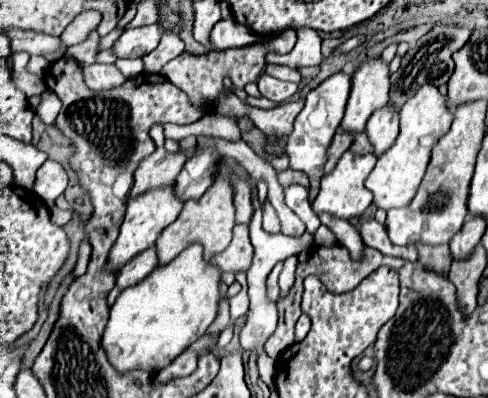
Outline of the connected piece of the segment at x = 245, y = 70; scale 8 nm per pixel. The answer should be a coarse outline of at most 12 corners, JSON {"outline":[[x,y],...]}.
{"outline":[[294,29],[267,42],[210,51],[184,51],[161,68],[203,114],[215,112],[223,78],[233,88],[257,82],[267,52],[287,54]]}

